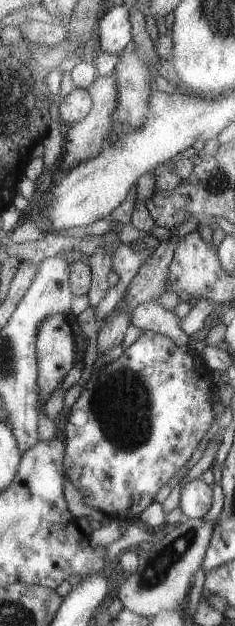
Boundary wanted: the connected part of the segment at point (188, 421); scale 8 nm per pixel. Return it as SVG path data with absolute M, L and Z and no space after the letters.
M142 331L140 336L133 342L123 353L111 363L95 369L78 397L77 401L72 405L68 422L66 423L65 435L67 435L68 449L66 450L66 473L67 479L73 483L77 491L80 492L84 503L89 507L94 507L110 519L119 519L123 522L131 518L141 515L141 511L153 501L153 495L157 493L157 489L167 483L167 479L181 467L185 465L185 461L191 457L191 453L195 451L197 443L203 439L203 435L207 433L207 429L211 427L211 379L209 375L205 375L205 365L199 361L197 355L187 353L185 348L175 345L175 342L166 335L156 334L152 331Z

